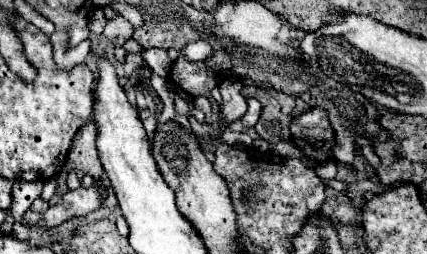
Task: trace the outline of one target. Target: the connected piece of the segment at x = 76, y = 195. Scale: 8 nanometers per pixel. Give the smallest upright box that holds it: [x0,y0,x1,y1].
[21,186,101,228]

